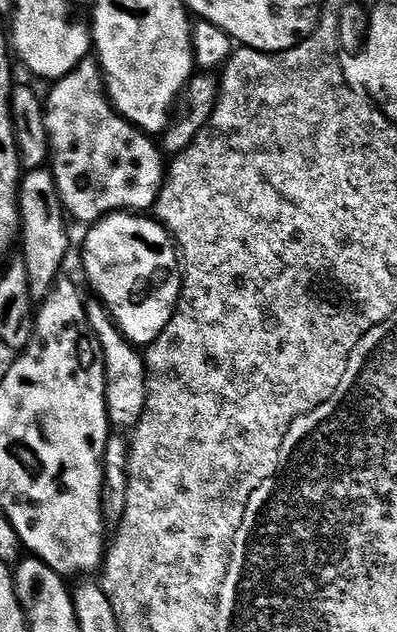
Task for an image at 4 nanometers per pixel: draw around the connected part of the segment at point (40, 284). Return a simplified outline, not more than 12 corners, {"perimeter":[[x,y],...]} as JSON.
{"perimeter":[[49,168],[21,178],[20,245],[33,301],[68,251]]}

